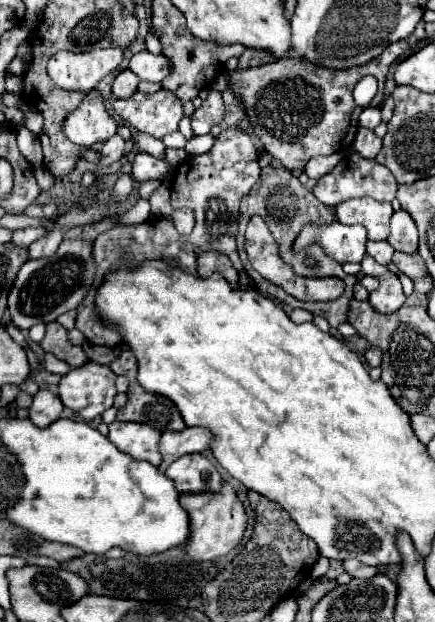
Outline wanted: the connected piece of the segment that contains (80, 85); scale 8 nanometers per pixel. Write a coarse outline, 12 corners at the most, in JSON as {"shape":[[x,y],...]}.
{"shape":[[124,48],[58,52],[48,74],[64,90],[92,90]]}

